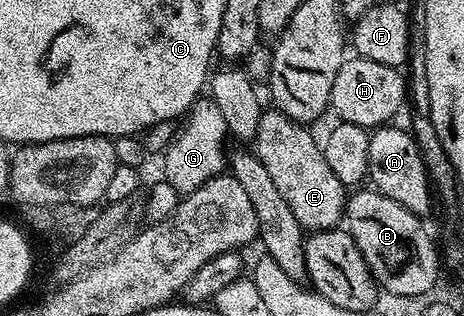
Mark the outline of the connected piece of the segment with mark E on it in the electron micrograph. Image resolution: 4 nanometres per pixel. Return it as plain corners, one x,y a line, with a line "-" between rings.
271,109
261,113
254,135
254,152
262,160
262,168
266,168
270,180
274,180
286,204
290,204
290,212
298,216
305,231
333,229
339,223
336,221
346,214
346,187
330,172
321,143
308,131
311,129
288,118
280,109

